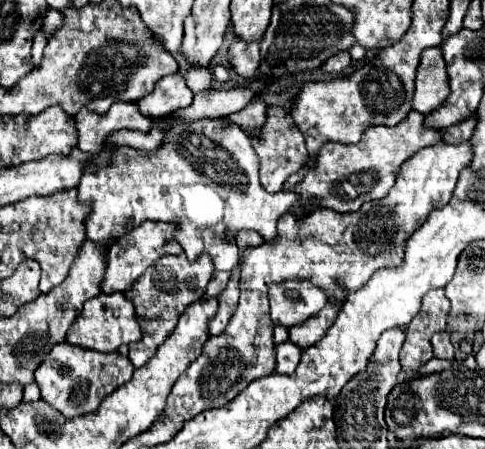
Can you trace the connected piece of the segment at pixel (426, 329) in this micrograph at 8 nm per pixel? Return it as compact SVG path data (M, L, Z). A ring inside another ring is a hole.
M434 289L426 293L420 313L406 327L406 339L400 351L400 365L404 371L416 371L420 365L434 357L430 339L434 333L446 329L448 311L450 303L446 301L444 289Z

